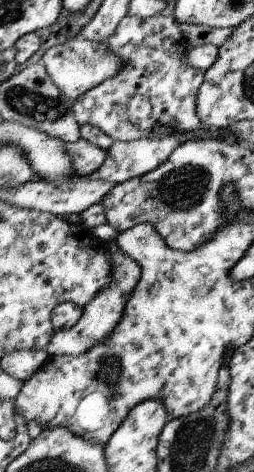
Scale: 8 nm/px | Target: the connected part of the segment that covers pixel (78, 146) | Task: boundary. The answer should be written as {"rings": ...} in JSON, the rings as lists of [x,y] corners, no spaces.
{"rings":[[[82,137],[73,143],[63,143],[64,150],[71,159],[71,172],[74,178],[86,177],[95,172],[103,164],[106,152],[100,147],[86,142]]]}

